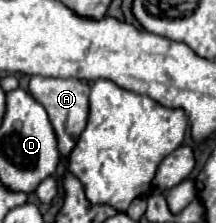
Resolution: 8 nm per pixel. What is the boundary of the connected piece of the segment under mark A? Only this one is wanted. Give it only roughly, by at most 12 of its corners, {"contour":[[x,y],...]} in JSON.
{"contour":[[36,75],[30,93],[48,111],[68,159],[88,121],[88,83]]}

